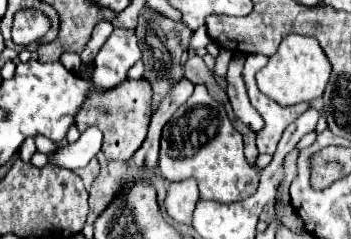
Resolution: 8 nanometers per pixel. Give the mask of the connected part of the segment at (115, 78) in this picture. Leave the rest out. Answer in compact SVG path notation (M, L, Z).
M115 29L93 60L91 87L95 87L95 91L115 87L127 77L127 71L139 59L141 49L137 45L135 31Z

